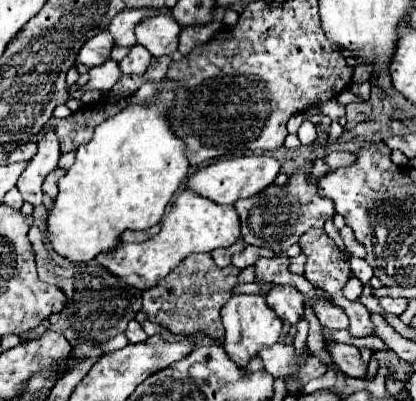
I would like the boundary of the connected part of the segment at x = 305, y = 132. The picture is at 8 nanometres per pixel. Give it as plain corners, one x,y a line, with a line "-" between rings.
305,121
301,127
299,127
299,131
297,131
297,137
299,137
299,141
303,143
303,145
309,145
309,143
313,143
315,141
315,127
309,123
309,121

